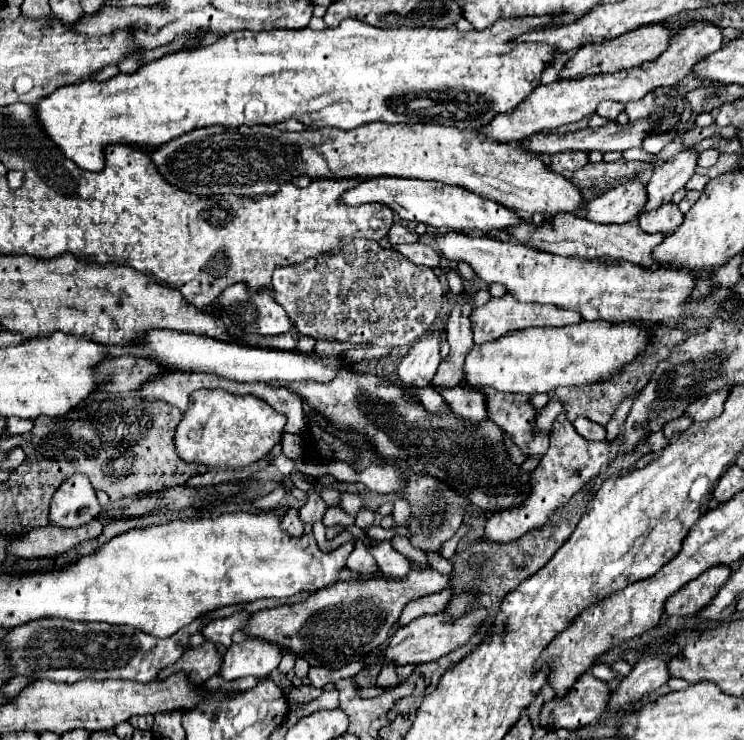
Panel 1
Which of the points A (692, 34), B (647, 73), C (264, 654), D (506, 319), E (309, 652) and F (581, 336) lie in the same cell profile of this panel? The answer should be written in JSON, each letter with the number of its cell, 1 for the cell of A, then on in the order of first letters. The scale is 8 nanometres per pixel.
{"A":1,"B":1,"C":2,"D":3,"E":4,"F":5}

